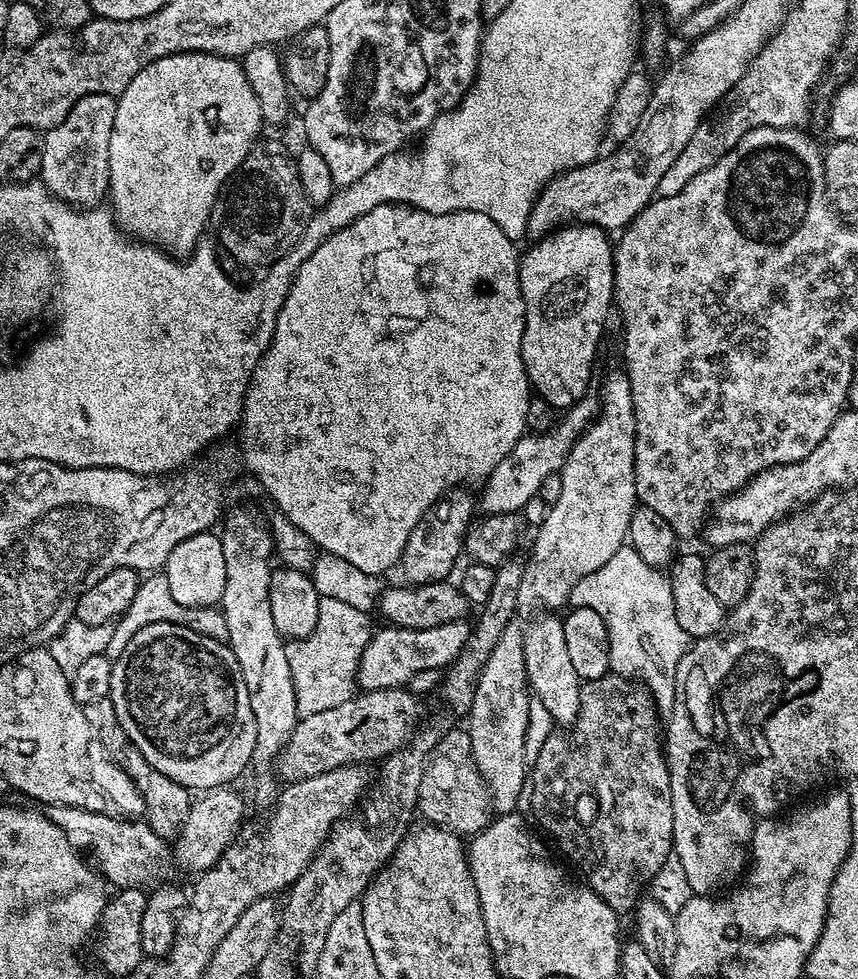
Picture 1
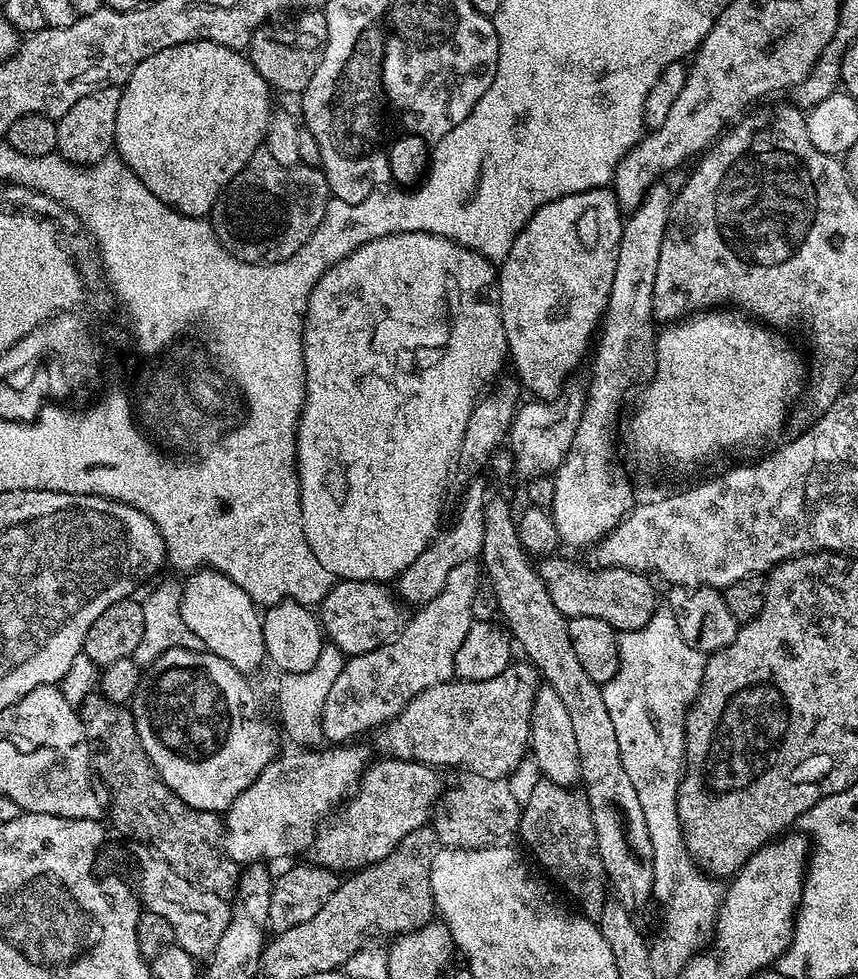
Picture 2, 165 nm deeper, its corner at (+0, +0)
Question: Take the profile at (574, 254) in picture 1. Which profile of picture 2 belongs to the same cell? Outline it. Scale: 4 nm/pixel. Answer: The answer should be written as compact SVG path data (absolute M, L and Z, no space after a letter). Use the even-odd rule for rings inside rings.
M611 187L591 188L585 192L575 192L569 196L559 196L557 200L551 200L548 204L543 204L540 209L530 217L524 229L516 236L516 241L512 243L512 249L510 249L507 256L504 257L502 263L499 265L498 303L500 305L502 326L504 327L506 342L508 343L510 364L516 367L516 372L520 375L521 382L536 395L533 397L535 397L537 401L551 402L557 399L557 397L565 391L564 383L567 382L568 375L579 366L580 359L582 359L584 355L586 355L585 357L589 355L590 345L597 335L598 325L601 323L604 310L608 307L608 295L614 286L614 266L618 266L618 246L620 245L623 229L624 220L622 219L622 209Z

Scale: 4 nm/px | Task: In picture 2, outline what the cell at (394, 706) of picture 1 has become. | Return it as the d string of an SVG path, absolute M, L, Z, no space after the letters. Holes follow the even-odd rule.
M523 663L518 666L516 664L515 667L509 666L504 672L496 677L486 678L485 681L453 678L446 684L422 690L422 694L413 698L393 720L375 733L376 744L384 751L381 753L387 754L393 760L413 760L429 766L445 764L451 770L478 772L495 780L509 777L530 748L532 707L538 687L537 669L531 663Z

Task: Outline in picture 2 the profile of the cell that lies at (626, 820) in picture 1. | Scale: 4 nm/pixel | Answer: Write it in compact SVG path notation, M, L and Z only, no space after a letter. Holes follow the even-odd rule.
M542 778L531 792L530 802L522 808L518 836L536 855L537 862L548 868L547 875L553 881L556 879L576 899L575 907L589 920L599 921L602 910L610 902L610 885L599 854L587 795L579 787Z

